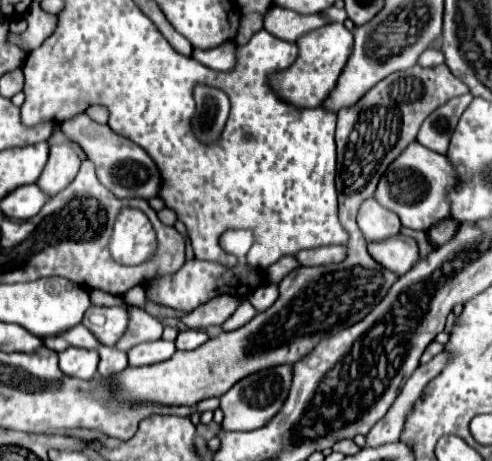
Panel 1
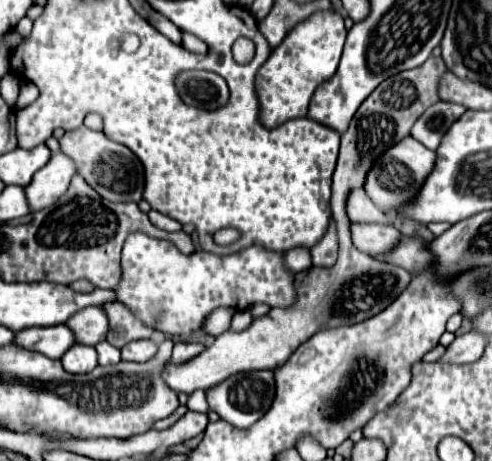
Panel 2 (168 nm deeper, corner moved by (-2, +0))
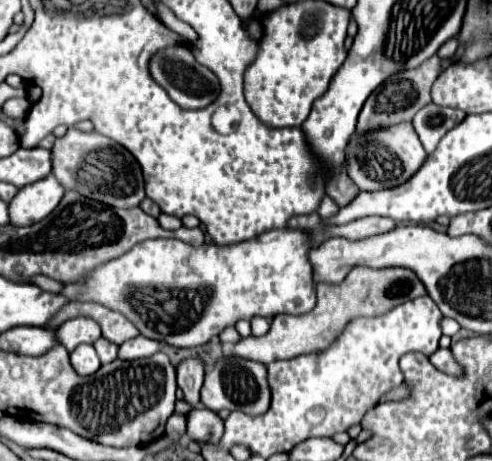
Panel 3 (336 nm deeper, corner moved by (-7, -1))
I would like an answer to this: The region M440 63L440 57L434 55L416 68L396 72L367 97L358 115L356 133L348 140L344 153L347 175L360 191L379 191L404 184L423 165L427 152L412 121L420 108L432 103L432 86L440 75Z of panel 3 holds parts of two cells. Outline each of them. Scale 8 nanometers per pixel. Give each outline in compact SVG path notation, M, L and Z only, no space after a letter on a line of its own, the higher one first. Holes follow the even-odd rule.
M434 55L416 68L401 70L401 72L396 72L396 74L387 77L378 88L375 88L374 92L371 92L363 104L358 115L356 133L363 134L400 122L412 122L420 108L432 103L432 86L440 75L440 63L440 57Z
M400 122L363 134L354 133L345 147L345 170L360 191L372 192L394 188L407 182L423 165L425 152L412 122Z

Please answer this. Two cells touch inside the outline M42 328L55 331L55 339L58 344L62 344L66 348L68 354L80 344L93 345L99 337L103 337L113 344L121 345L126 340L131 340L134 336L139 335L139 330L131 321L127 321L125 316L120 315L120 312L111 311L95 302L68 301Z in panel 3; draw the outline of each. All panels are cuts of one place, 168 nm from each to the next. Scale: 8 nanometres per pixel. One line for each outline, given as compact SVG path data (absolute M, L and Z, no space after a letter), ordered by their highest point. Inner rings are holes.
M68 301L42 328L56 331L63 322L78 317L95 321L101 329L102 337L113 344L121 345L126 340L131 340L134 336L139 335L139 330L131 321L127 321L125 316L120 315L120 312L111 311L95 302Z
M84 317L70 318L55 331L55 339L66 348L68 354L80 344L93 345L99 337L102 337L99 325Z

